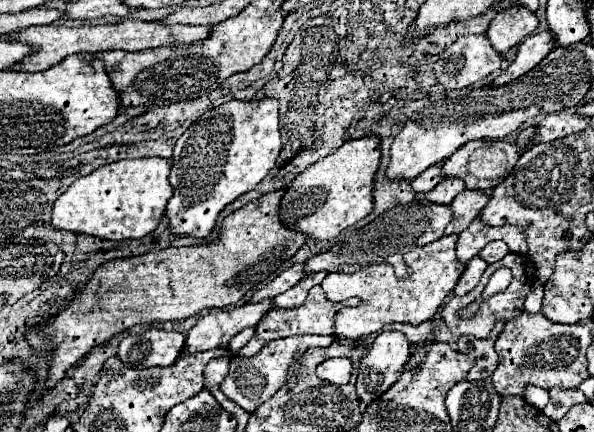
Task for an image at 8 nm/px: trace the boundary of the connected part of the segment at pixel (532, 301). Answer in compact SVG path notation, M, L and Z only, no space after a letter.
M534 283L534 287L532 287L532 291L530 291L530 295L526 297L526 303L524 303L524 311L528 311L528 313L538 313L540 311L540 307L542 307L542 285L538 285L538 283Z

